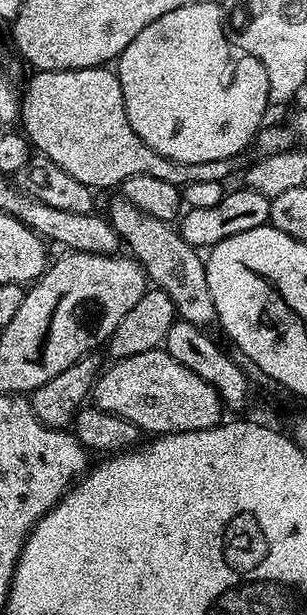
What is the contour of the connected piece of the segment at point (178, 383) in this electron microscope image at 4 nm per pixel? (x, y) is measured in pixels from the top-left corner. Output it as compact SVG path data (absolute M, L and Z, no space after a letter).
M166 349L137 353L114 360L110 365L95 380L94 406L129 421L140 432L152 431L150 434L158 437L176 431L200 431L218 427L224 418L223 400L215 387L173 361Z

